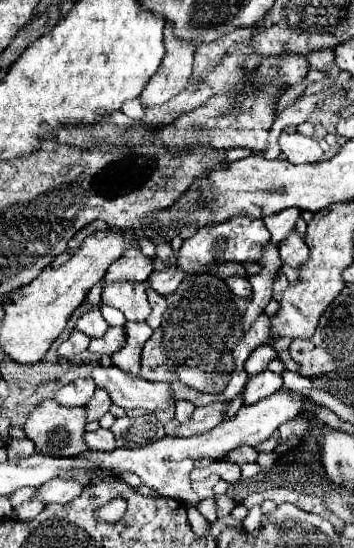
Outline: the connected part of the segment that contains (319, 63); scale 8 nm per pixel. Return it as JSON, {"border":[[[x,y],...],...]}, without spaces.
{"border":[[[326,49],[326,51],[314,51],[314,53],[306,55],[306,59],[308,59],[308,63],[310,63],[312,67],[316,67],[316,69],[320,71],[320,69],[326,67],[328,63],[334,63],[334,53],[330,53],[330,49]]]}

